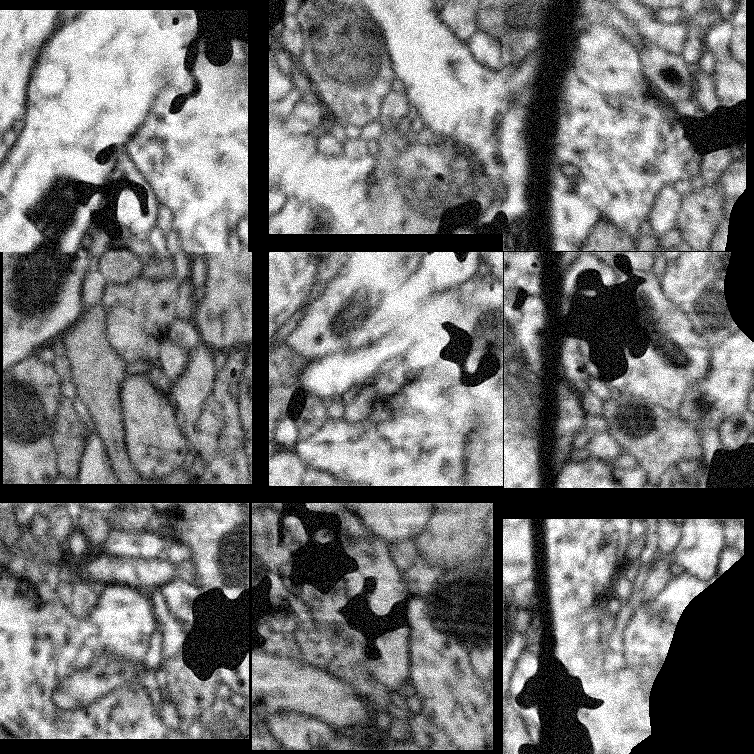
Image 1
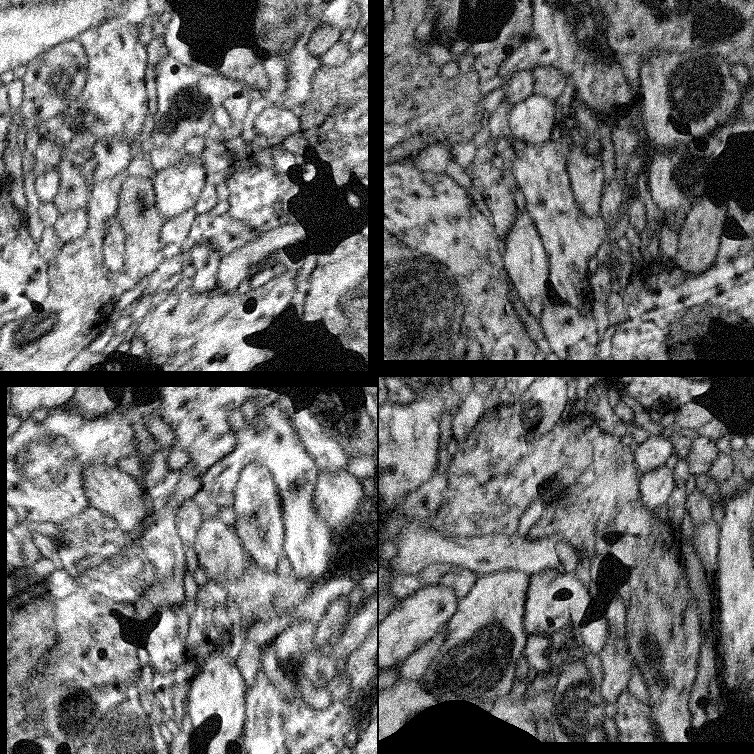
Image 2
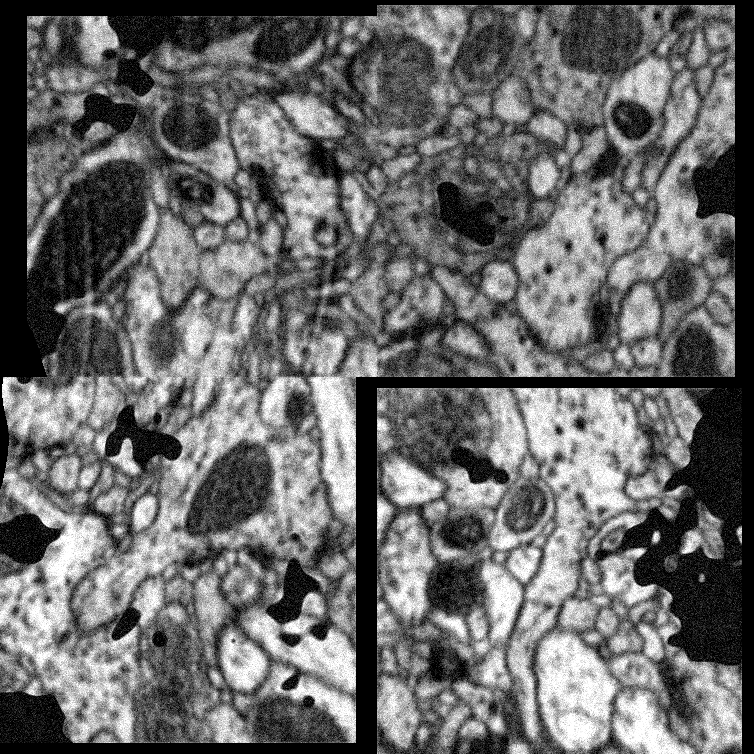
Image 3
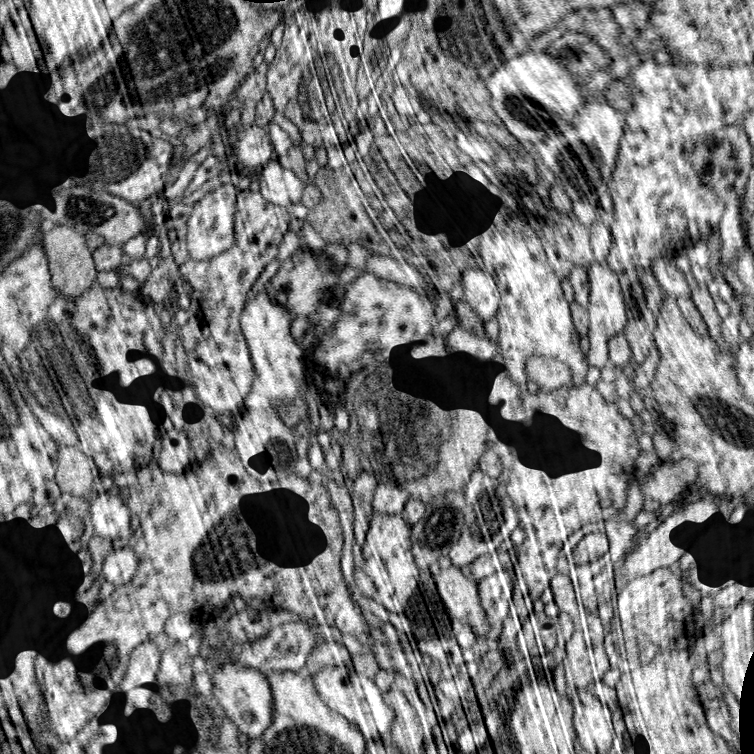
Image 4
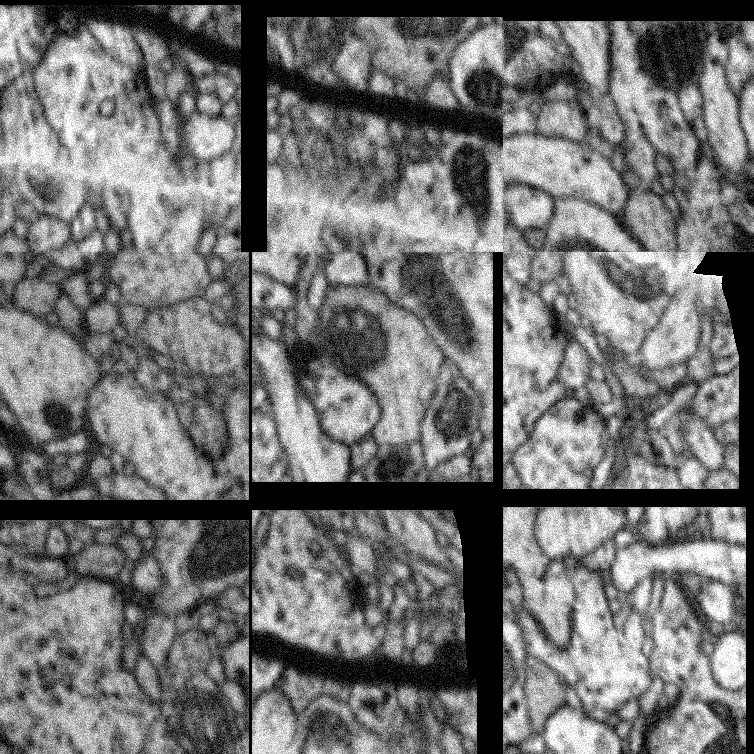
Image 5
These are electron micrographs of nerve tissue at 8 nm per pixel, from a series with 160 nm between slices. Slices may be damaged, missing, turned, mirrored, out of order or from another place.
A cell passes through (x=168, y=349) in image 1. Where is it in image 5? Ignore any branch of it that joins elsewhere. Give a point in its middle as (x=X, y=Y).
(x=739, y=566)

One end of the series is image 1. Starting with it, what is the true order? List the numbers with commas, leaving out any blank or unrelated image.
1, 5, 3, 4, 2

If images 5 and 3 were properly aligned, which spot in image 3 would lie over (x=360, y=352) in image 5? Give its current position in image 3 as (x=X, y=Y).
(x=448, y=435)

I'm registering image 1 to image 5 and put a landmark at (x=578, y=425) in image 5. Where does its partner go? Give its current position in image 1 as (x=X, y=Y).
(x=584, y=524)

